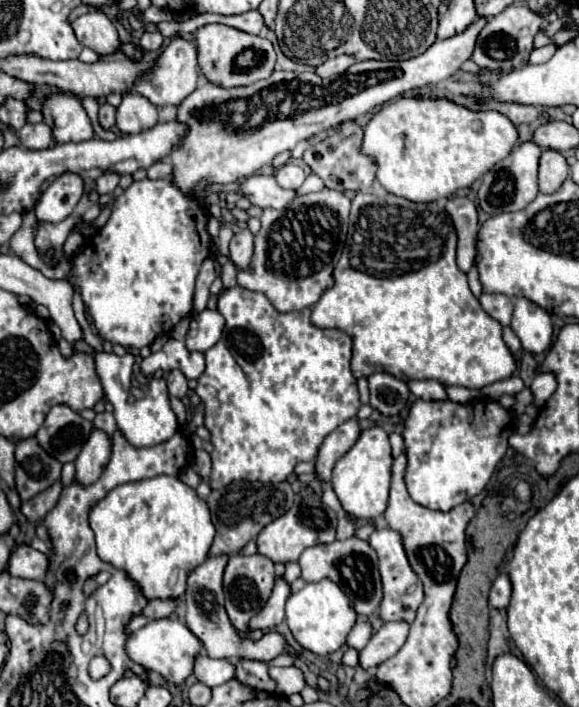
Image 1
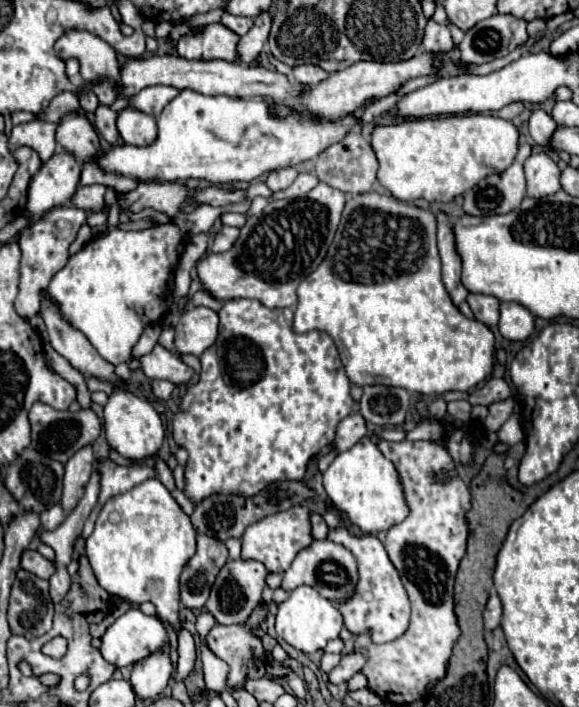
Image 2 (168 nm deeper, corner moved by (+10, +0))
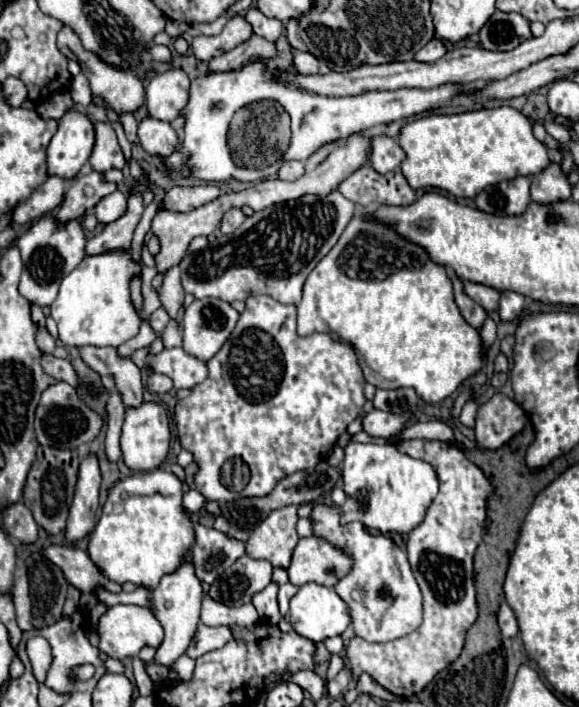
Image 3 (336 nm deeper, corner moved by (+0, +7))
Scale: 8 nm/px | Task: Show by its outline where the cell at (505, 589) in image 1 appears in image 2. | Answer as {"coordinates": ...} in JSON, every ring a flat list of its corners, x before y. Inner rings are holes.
{"coordinates":[[491,591,491,595,489,595,483,617,485,617,485,631,493,631,501,621,501,599,495,591]]}

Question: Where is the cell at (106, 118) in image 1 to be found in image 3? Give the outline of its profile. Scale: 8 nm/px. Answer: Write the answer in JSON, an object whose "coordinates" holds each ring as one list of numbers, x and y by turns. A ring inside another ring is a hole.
{"coordinates":[[127,114,127,116,121,116,121,124,123,124,123,130,127,134,127,140,131,144,137,144,139,138,137,138,137,120,133,118,133,114]]}

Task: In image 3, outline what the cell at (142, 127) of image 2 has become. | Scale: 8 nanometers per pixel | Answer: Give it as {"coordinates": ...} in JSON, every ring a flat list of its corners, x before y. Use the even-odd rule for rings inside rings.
{"coordinates":[[145,118,139,124,139,142,147,154,167,158,177,150,179,136,169,122]]}

